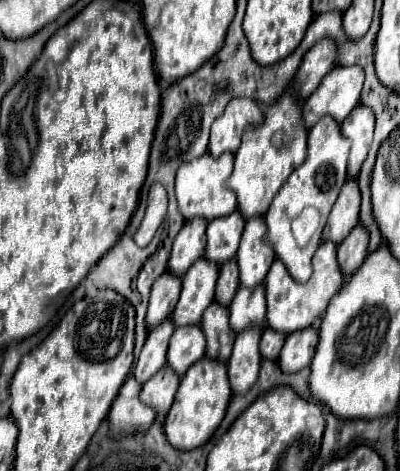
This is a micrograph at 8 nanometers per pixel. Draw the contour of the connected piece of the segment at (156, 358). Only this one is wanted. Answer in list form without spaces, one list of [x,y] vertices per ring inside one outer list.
[[[165,319],[163,323],[159,323],[149,331],[147,341],[141,349],[141,355],[137,359],[137,365],[133,369],[133,375],[141,385],[149,381],[167,363],[167,347],[173,331],[175,331],[175,325],[171,319]]]

